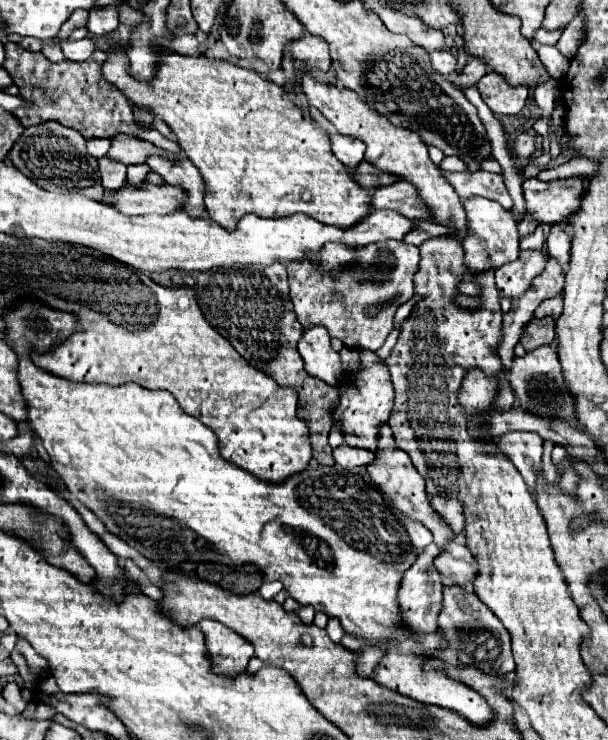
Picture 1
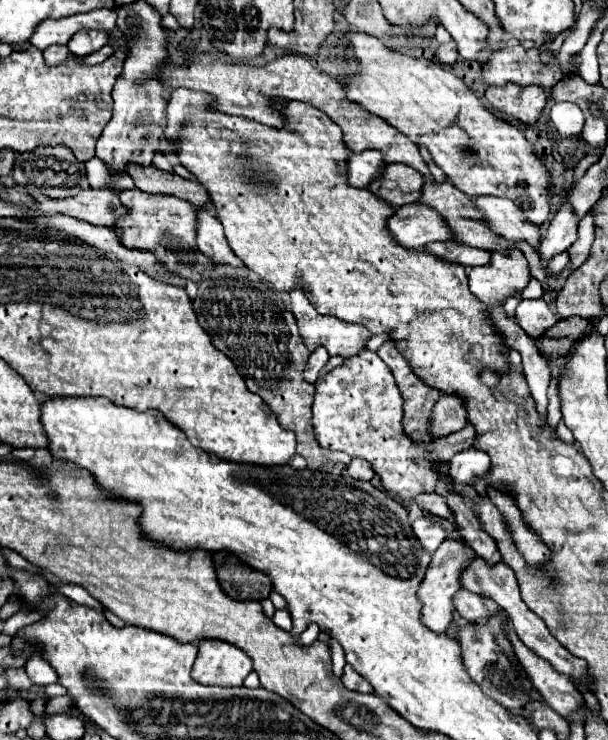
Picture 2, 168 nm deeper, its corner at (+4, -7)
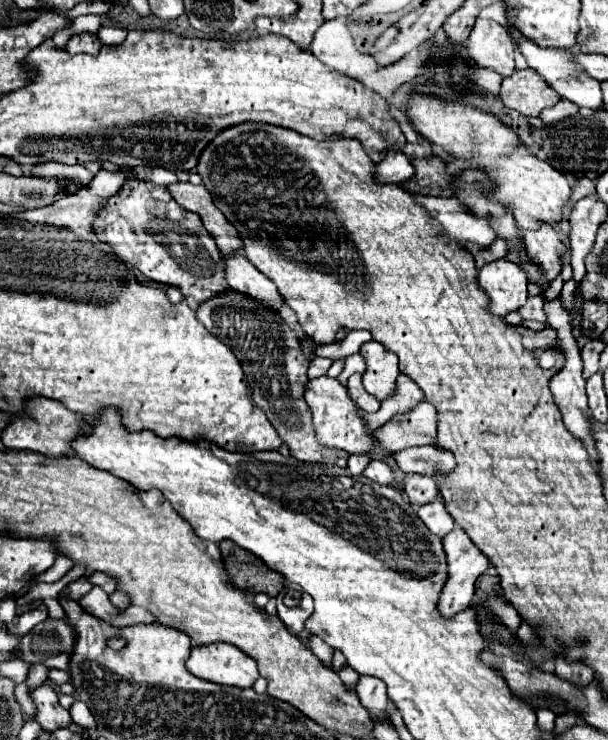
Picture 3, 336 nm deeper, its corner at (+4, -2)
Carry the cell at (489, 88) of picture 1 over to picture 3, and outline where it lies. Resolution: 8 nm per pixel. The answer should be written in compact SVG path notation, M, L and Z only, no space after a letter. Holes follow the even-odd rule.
M522 69L502 81L500 99L526 117L538 117L542 109L556 105L560 95L534 69Z

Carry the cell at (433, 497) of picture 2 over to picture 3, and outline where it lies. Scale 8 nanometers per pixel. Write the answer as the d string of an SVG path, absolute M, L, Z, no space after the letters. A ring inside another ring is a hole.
M404 475L404 493L412 505L426 505L438 499L436 479L428 475Z

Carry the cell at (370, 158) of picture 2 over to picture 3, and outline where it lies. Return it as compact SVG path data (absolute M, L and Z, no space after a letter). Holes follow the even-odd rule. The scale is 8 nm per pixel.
M400 149L388 151L386 159L376 165L376 177L384 183L404 183L414 177L414 165Z

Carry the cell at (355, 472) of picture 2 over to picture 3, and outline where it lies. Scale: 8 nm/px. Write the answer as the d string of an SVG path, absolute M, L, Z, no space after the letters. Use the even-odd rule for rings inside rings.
M372 459L370 465L364 469L364 475L380 485L390 485L390 487L398 487L396 479L394 479L394 473L390 469L388 463L384 461L378 461L378 459Z

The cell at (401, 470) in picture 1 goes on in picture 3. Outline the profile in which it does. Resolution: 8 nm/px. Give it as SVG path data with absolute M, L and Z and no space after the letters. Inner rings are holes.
M490 597L490 599L486 601L486 605L490 605L490 609L502 619L502 623L504 623L508 629L512 629L512 631L518 629L518 625L520 625L520 615L518 615L518 611L516 611L512 605L504 603L500 597Z

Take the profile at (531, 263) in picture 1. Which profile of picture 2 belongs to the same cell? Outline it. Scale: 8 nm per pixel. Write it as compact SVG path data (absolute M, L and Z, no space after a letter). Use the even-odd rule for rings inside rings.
M564 206L556 212L556 216L552 218L550 226L544 232L544 238L540 240L540 248L538 248L538 256L542 262L542 268L548 268L548 262L554 254L558 252L566 252L574 240L578 238L578 218L572 214L570 206Z

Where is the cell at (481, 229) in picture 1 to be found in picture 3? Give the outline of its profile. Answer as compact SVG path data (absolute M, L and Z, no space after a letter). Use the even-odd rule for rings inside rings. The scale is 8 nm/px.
M506 259L488 263L480 269L478 275L480 287L490 297L490 309L498 317L506 317L512 311L518 311L526 299L526 273L516 263L508 263Z

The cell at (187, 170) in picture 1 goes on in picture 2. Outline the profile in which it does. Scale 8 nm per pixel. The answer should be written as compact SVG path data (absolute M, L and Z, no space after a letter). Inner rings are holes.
M206 206L196 208L196 244L200 252L212 258L214 262L228 266L242 266L242 260L236 258L236 254L232 252L232 248L224 238L220 220L212 216Z

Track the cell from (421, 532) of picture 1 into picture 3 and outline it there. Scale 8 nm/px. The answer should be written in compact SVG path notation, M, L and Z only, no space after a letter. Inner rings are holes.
M432 501L432 503L428 503L428 505L422 505L422 507L418 509L418 517L420 517L420 519L426 523L426 527L428 527L434 535L438 535L438 537L444 537L444 535L450 533L452 527L454 527L452 517L446 513L446 509L444 509L444 505L440 505L440 501Z

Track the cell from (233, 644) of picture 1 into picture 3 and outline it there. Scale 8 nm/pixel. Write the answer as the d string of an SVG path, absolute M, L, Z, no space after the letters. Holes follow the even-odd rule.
M228 643L194 647L186 669L204 681L228 687L252 687L258 679L256 661Z

